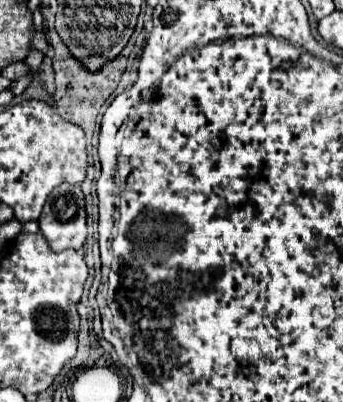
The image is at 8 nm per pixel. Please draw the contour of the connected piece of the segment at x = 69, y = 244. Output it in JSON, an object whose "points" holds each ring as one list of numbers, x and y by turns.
{"points":[[71,183,57,185,45,201,39,229,53,251,81,249,87,237,85,195]]}

